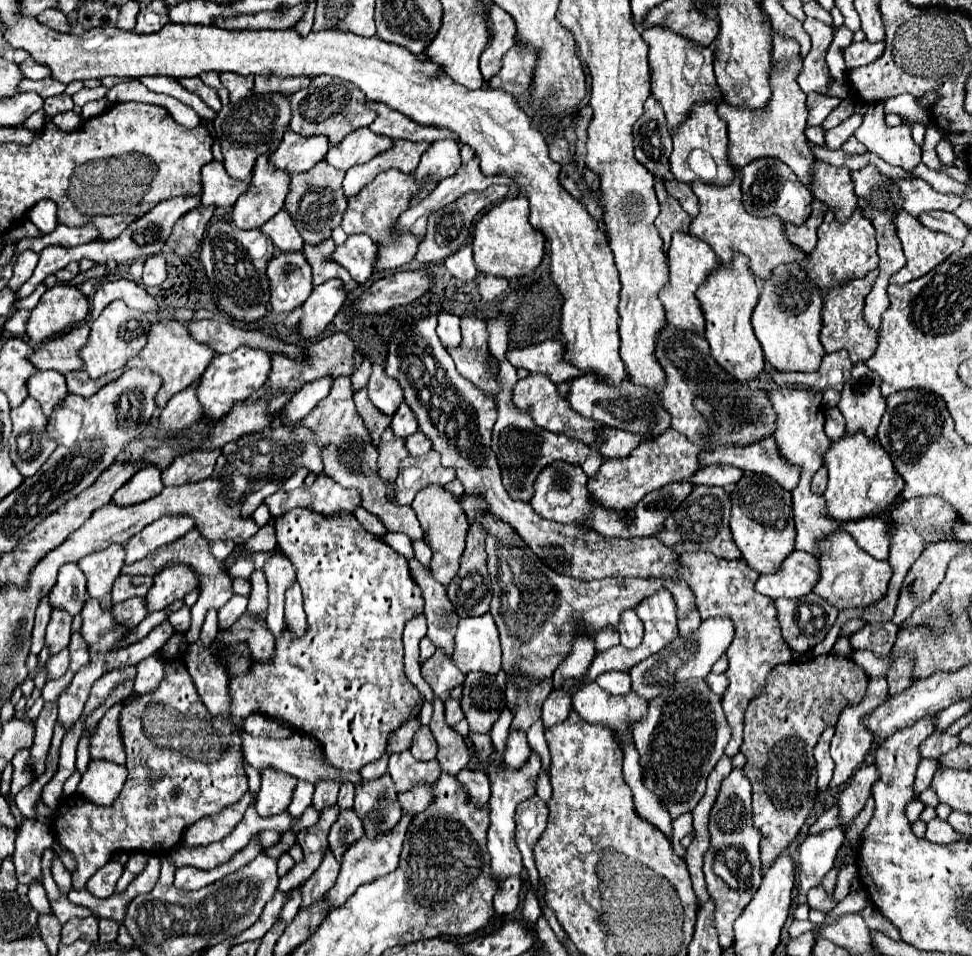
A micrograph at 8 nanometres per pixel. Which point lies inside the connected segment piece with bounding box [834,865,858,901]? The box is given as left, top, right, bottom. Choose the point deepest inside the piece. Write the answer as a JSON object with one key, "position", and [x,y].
{"position":[845,876]}

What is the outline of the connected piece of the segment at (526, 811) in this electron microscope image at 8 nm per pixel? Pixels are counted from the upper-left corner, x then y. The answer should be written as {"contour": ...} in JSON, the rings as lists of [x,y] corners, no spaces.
{"contour":[[[534,796],[518,804],[515,812],[514,821],[516,821],[516,843],[522,853],[524,867],[528,871],[530,883],[534,889],[538,889],[538,871],[536,863],[532,857],[532,849],[536,841],[540,839],[540,833],[544,831],[544,825],[548,821],[549,810],[547,804],[538,796]]]}

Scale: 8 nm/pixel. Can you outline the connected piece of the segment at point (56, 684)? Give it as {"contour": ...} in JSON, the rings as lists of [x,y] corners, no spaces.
{"contour":[[[68,671],[61,680],[47,681],[42,696],[45,702],[56,701],[60,694],[68,687],[74,677],[74,673]]]}

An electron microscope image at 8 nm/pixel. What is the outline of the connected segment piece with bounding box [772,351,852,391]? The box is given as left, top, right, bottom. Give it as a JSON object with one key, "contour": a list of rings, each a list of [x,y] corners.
{"contour":[[[836,351],[836,353],[826,355],[822,359],[820,369],[814,371],[814,373],[780,373],[780,371],[772,371],[772,377],[778,385],[800,383],[800,385],[808,385],[816,391],[824,391],[824,389],[840,391],[844,387],[844,383],[848,381],[850,371],[852,371],[852,361],[848,357],[848,351]]]}

